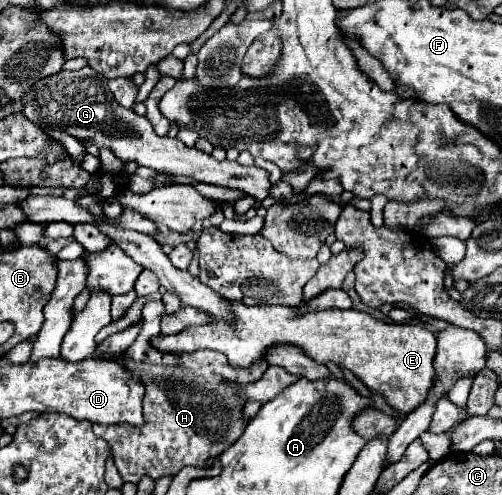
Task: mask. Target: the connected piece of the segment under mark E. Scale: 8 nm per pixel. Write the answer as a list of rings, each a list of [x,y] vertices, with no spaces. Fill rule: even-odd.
[[[230,302],[236,314],[234,324],[212,324],[200,328],[188,328],[176,336],[156,338],[152,344],[160,352],[196,352],[196,350],[218,350],[226,354],[228,362],[236,368],[246,368],[248,364],[262,358],[264,348],[280,342],[300,344],[318,362],[344,364],[352,370],[372,394],[386,398],[396,410],[410,414],[414,408],[426,402],[428,392],[434,386],[436,370],[436,336],[424,324],[394,324],[372,318],[358,310],[312,310],[308,314],[298,314],[296,308],[288,306],[244,306],[240,302]]]

